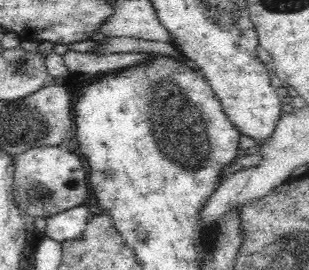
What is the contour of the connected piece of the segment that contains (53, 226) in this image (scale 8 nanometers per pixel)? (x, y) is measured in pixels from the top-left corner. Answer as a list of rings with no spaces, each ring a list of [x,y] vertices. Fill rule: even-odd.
[[[76,206],[46,219],[44,232],[57,242],[77,238],[86,229],[91,212],[85,206]]]

